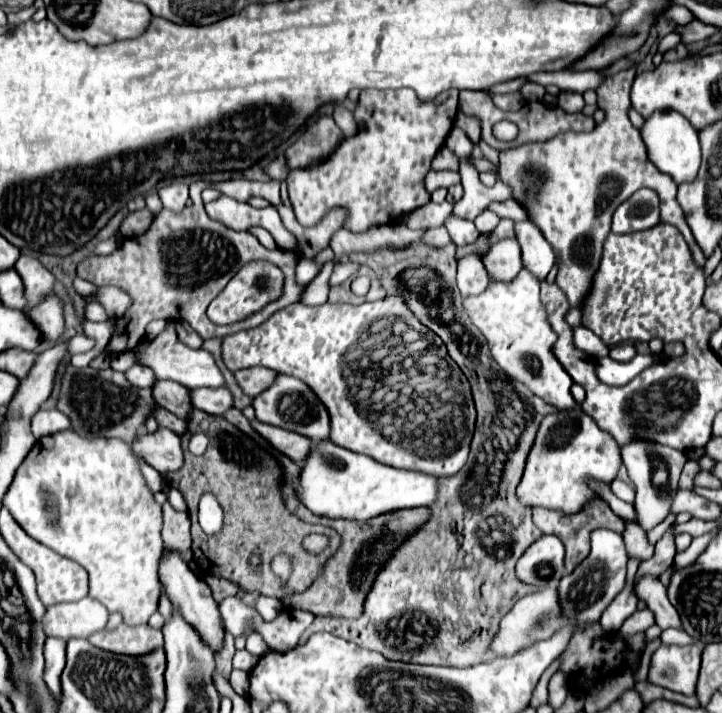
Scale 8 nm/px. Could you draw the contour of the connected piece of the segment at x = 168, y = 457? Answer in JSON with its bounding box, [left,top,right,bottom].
[132,428,184,472]

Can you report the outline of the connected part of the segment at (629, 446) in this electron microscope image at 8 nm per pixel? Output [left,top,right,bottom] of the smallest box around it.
[622,438,688,532]

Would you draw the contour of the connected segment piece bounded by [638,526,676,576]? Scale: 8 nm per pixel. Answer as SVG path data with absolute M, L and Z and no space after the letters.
M670 526L666 530L666 534L662 536L662 540L656 542L656 552L652 558L640 562L640 568L638 568L638 576L642 574L656 574L660 576L662 572L666 572L672 564L674 564L674 556L676 556L676 546L674 546L674 536L672 536L672 528Z

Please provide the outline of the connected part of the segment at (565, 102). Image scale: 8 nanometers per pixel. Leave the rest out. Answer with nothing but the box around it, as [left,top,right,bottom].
[558,92,584,112]

